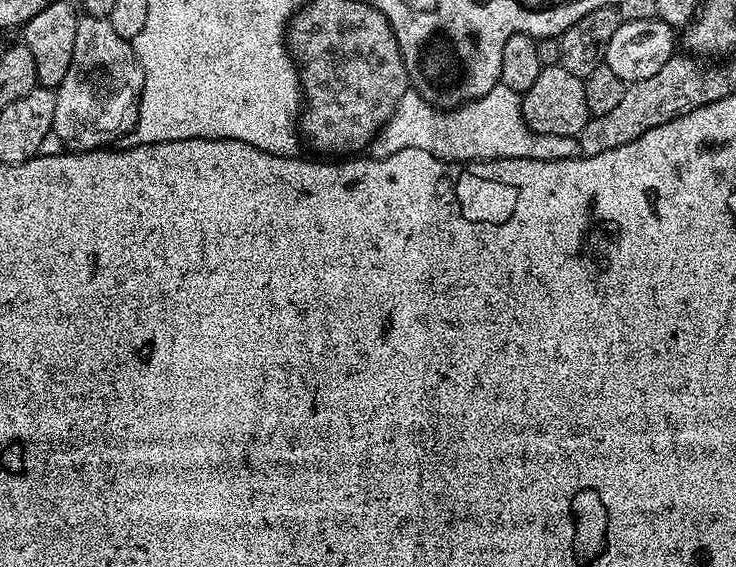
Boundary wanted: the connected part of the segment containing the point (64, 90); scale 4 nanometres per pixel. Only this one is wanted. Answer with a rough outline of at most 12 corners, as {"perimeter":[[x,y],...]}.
{"perimeter":[[81,15],[55,89],[55,139],[115,145],[144,71],[108,19]]}

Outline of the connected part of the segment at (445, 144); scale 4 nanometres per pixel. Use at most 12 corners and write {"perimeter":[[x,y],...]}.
{"perimeter":[[495,84],[438,110],[405,92],[373,157],[565,160],[574,136],[532,132],[521,93]]}

